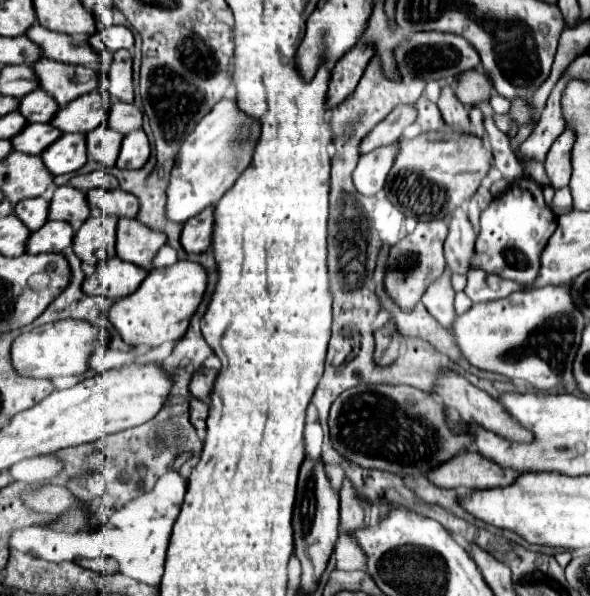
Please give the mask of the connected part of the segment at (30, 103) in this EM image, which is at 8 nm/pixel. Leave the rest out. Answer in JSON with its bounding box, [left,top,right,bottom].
[20,89,60,123]

